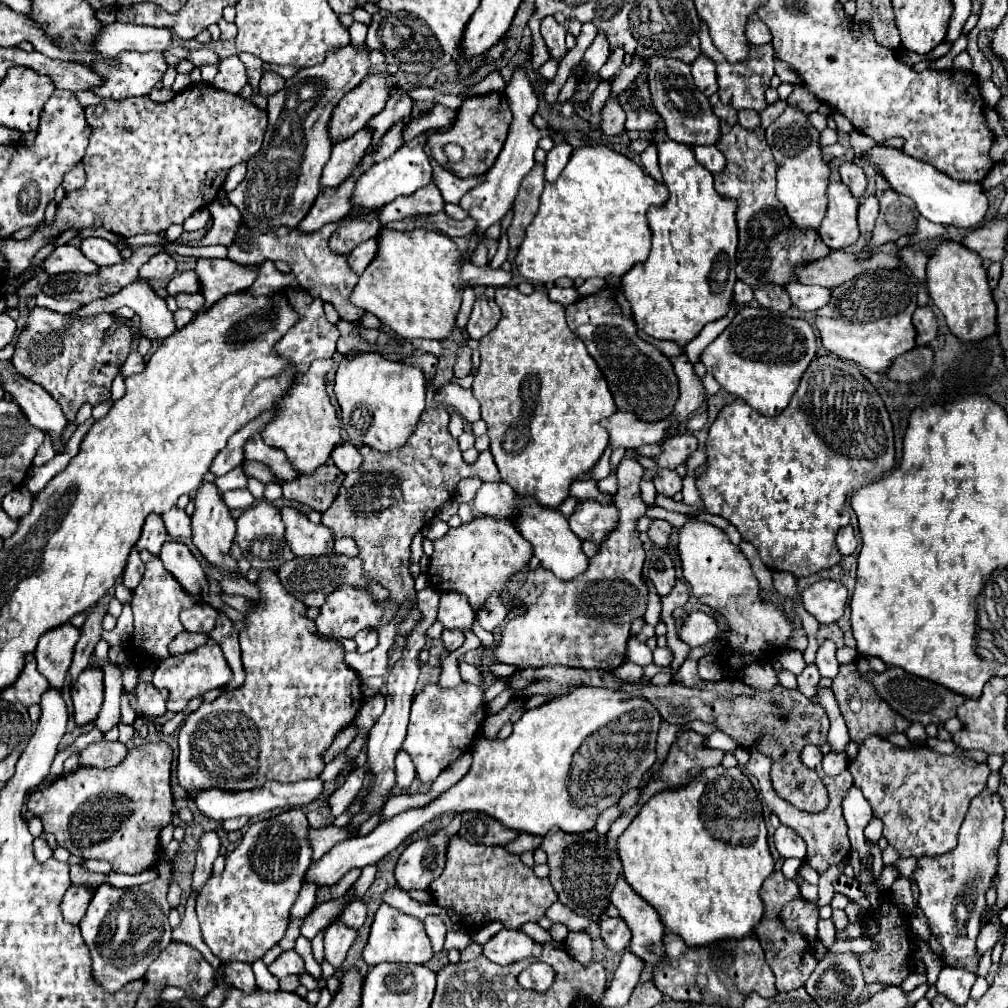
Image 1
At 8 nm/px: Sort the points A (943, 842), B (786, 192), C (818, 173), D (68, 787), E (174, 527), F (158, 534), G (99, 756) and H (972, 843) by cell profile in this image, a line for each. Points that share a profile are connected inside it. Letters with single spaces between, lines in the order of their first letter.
A
B C
D
E
F
G
H

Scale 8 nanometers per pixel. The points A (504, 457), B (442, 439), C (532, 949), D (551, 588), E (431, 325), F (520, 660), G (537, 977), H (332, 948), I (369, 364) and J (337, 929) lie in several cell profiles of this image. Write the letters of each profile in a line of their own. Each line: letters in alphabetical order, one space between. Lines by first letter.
A
B
C
D F
E
G
H J
I

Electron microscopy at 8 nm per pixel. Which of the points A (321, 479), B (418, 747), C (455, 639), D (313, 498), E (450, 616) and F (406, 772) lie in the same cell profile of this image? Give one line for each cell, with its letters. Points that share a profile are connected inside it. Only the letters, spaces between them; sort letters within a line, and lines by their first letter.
A D
B
C
E
F

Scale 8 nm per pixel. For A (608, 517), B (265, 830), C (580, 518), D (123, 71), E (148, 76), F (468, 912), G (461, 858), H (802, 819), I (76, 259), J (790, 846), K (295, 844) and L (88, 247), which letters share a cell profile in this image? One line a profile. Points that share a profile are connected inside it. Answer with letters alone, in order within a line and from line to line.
A C
B K
D E
F G
H
I
J
L

